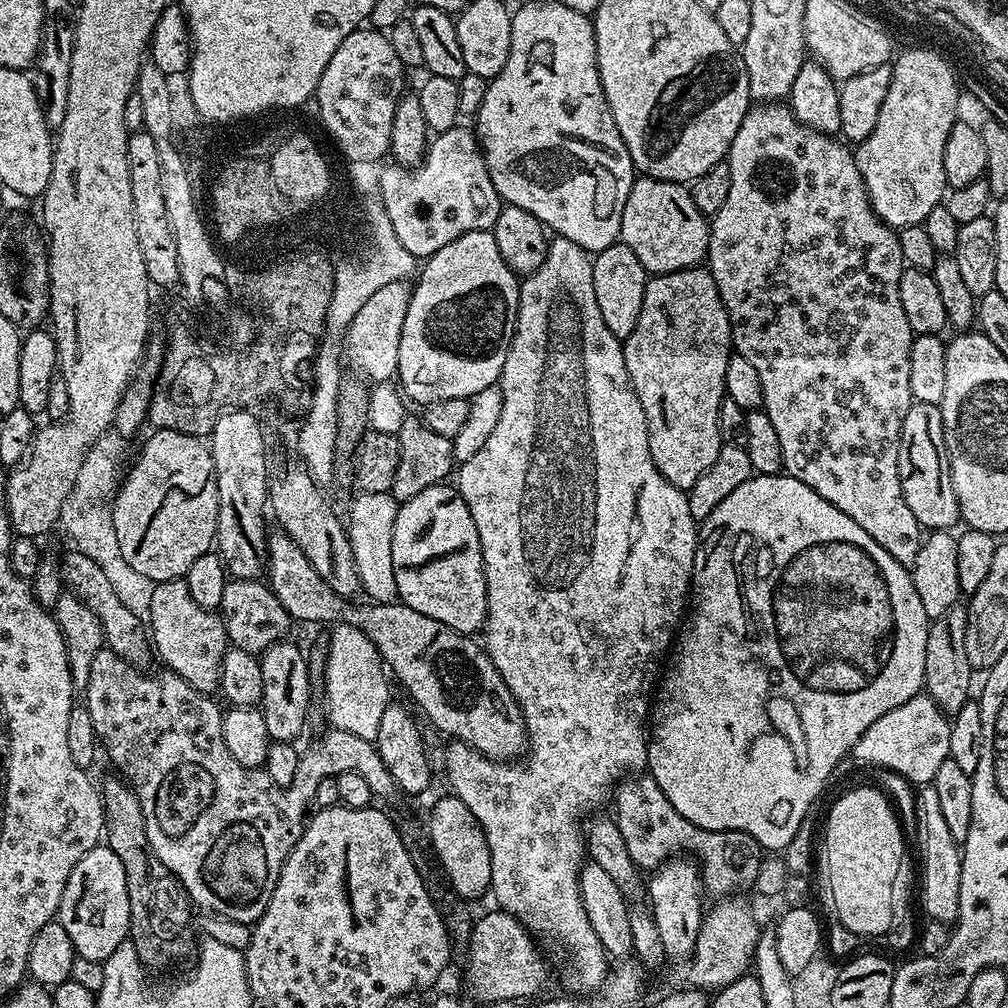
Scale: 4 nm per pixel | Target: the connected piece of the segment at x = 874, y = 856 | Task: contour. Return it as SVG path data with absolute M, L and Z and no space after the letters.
M852 788L833 802L828 821L824 824L824 868L828 871L828 892L832 895L832 908L840 919L839 927L846 929L853 937L883 937L890 930L890 894L894 890L894 878L898 878L898 866L906 860L904 839L906 833L900 827L896 809L879 788Z

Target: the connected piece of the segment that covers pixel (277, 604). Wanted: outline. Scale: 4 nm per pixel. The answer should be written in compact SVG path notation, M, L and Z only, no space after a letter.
M260 578L229 579L226 591L222 594L218 612L223 619L229 645L257 654L264 653L267 648L285 639L289 635L288 627L293 627L294 624L292 617L283 608L282 602L278 600L269 585Z

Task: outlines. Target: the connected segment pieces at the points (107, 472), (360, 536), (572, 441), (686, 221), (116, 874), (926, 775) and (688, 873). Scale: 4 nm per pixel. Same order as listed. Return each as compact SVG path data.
M118 431L103 432L95 440L92 448L83 460L82 468L75 486L63 503L60 511L59 525L62 526L67 538L73 543L73 549L92 558L98 566L102 567L114 594L121 599L125 607L141 616L147 615L150 601L153 597L155 581L146 578L122 558L122 550L118 543L118 534L115 533L113 514L110 499L119 489L125 462L129 459L127 439Z
M360 492L357 497L357 500L348 508L346 527L348 541L354 554L354 566L360 579L360 587L363 595L369 601L390 604L397 599L392 539L394 538L394 518L398 502L391 492L379 492L378 494Z
M556 234L549 239L542 266L520 280L516 333L508 347L506 362L498 381L502 390L502 414L498 417L498 426L494 426L494 434L486 438L486 446L482 446L474 458L463 461L458 468L458 487L470 510L470 518L474 518L474 526L478 526L484 559L488 617L482 629L482 647L524 715L527 748L523 757L524 764L505 762L503 759L491 760L463 742L449 743L449 748L444 752L444 768L448 771L448 782L452 786L451 795L466 802L470 814L478 818L482 834L486 834L486 846L490 846L490 896L500 903L497 905L503 911L521 920L533 937L541 941L549 940L554 947L564 951L573 993L603 989L610 972L609 957L598 942L594 926L590 926L590 918L586 918L586 910L582 906L580 869L586 863L586 845L581 821L576 819L579 816L587 817L593 810L599 809L596 807L607 796L609 799L613 795L614 786L622 778L639 773L647 765L649 733L646 731L646 721L650 716L650 693L658 680L656 656L662 655L668 647L673 647L674 637L681 627L690 600L692 567L698 539L698 522L690 514L687 491L666 482L650 458L646 410L642 410L642 402L638 402L638 394L634 394L626 374L623 343L617 336L610 334L610 326L602 322L602 310L598 310L598 302L594 298L592 262L593 257L582 246L578 246L578 242Z
M641 175L633 180L626 206L622 206L620 240L638 254L638 262L642 262L645 272L677 272L705 263L709 227L709 217L694 206L692 193L685 185Z
M107 846L91 848L74 866L70 878L66 882L66 890L62 894L62 902L58 913L60 925L66 930L72 945L76 947L76 955L101 962L108 960L124 940L129 939L132 923L130 922L130 894L126 894L126 870L122 866L122 858L114 854Z
M921 694L882 714L866 734L856 739L851 755L857 756L864 764L902 774L913 785L928 786L934 774L938 774L938 766L949 759L951 729L952 725L941 708L928 695Z
M688 858L667 860L646 880L646 900L649 900L647 903L650 905L653 920L657 923L665 954L672 960L674 958L683 961L696 951L700 923L704 921L706 915L706 904L700 901L700 896L702 897L700 869L691 859L689 860Z

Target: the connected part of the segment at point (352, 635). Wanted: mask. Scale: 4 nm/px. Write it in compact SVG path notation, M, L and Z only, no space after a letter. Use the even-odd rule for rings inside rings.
M337 623L331 630L332 637L326 640L328 661L322 685L328 699L327 723L333 728L350 730L350 734L358 734L358 738L375 741L378 722L382 722L382 714L390 703L386 665L380 659L374 642L370 642L362 630L342 623Z

